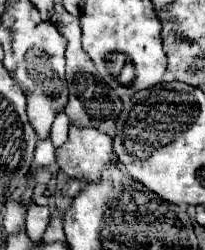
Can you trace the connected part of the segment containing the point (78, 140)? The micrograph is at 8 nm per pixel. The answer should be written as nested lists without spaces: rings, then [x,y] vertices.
[[[69,128],[69,140],[57,150],[59,168],[85,184],[99,182],[103,168],[117,166],[113,142],[95,128]]]

